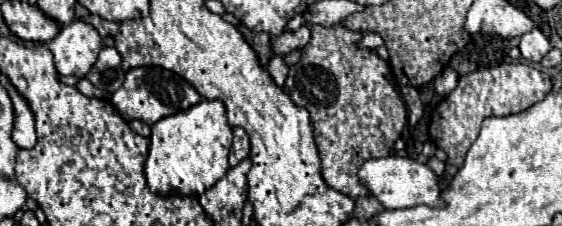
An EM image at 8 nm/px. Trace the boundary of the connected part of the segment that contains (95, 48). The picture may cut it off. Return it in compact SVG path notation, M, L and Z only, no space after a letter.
M75 19L61 27L47 47L53 53L55 67L61 75L85 77L103 49L103 39L93 25Z

